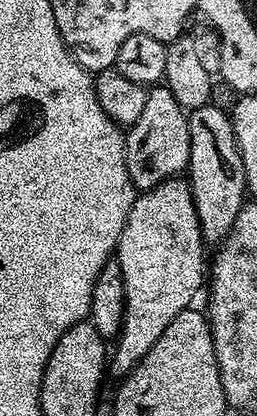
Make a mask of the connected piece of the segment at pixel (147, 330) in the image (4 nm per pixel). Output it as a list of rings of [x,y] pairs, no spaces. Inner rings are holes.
[[[174,177],[164,179],[155,189],[140,192],[140,194],[134,198],[133,204],[131,205],[131,213],[127,217],[127,225],[123,225],[123,233],[119,237],[115,252],[116,261],[123,269],[123,281],[125,282],[125,316],[123,317],[121,333],[115,340],[115,346],[117,346],[117,348],[115,348],[114,351],[112,348],[111,351],[112,370],[114,367],[115,370],[121,371],[120,373],[128,373],[128,371],[149,352],[151,345],[155,345],[155,341],[159,341],[159,337],[163,337],[163,329],[167,329],[167,325],[171,325],[171,321],[175,321],[175,317],[179,317],[179,313],[188,311],[194,306],[193,298],[195,298],[200,291],[202,294],[203,288],[207,283],[207,255],[205,259],[205,250],[207,250],[207,244],[205,240],[201,238],[201,226],[199,225],[199,217],[195,209],[193,194],[191,193],[188,182],[186,182],[184,178]]]

